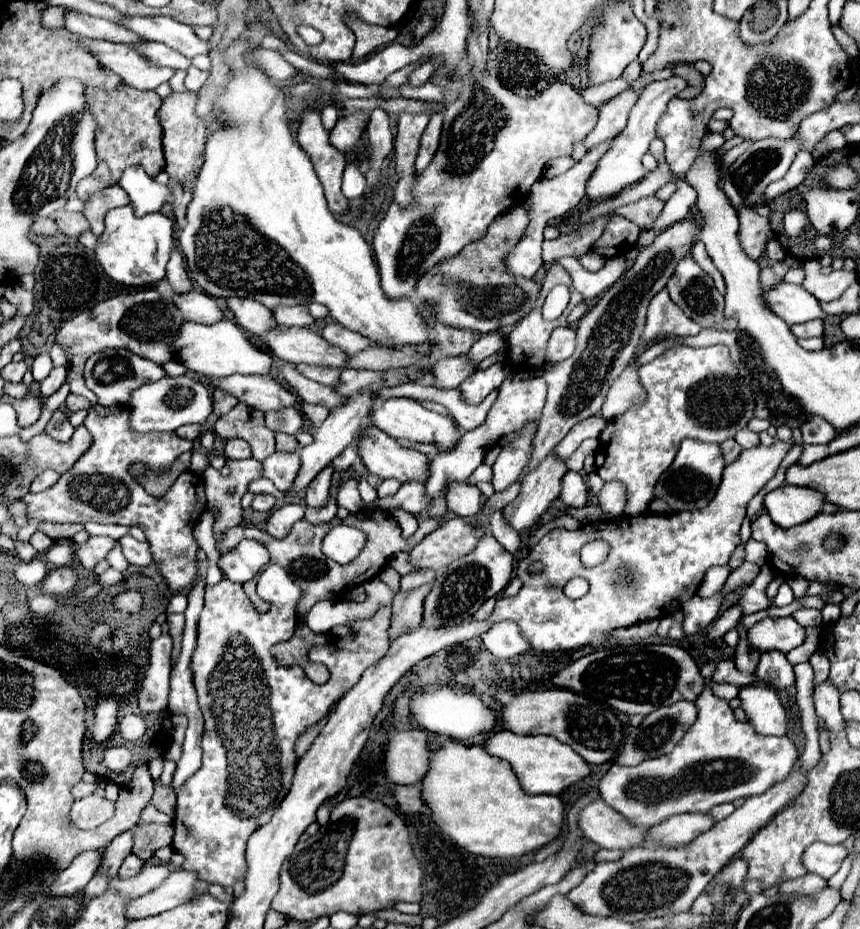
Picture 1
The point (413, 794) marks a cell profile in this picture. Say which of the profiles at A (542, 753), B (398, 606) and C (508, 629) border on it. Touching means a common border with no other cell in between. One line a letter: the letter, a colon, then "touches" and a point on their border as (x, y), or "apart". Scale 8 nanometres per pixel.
A: apart
B: apart
C: apart

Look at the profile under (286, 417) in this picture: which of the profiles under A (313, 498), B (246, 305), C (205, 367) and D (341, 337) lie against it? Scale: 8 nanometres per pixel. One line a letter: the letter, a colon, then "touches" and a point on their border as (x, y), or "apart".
A: apart
B: apart
C: apart
D: apart

